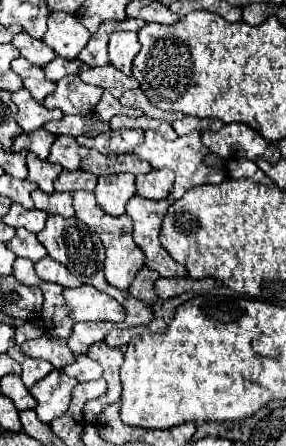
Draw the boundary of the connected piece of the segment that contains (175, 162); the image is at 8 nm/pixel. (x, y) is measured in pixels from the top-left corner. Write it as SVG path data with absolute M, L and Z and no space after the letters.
M148 130L144 134L144 142L134 150L142 160L150 162L150 166L154 168L170 168L174 174L176 174L176 180L174 180L174 188L170 192L170 198L178 200L186 190L194 188L194 186L200 186L200 184L220 184L228 178L228 168L226 166L208 166L204 164L204 156L210 154L210 150L206 150L202 146L202 134L198 130L174 140L174 142L168 142L164 140L158 132L152 132Z

